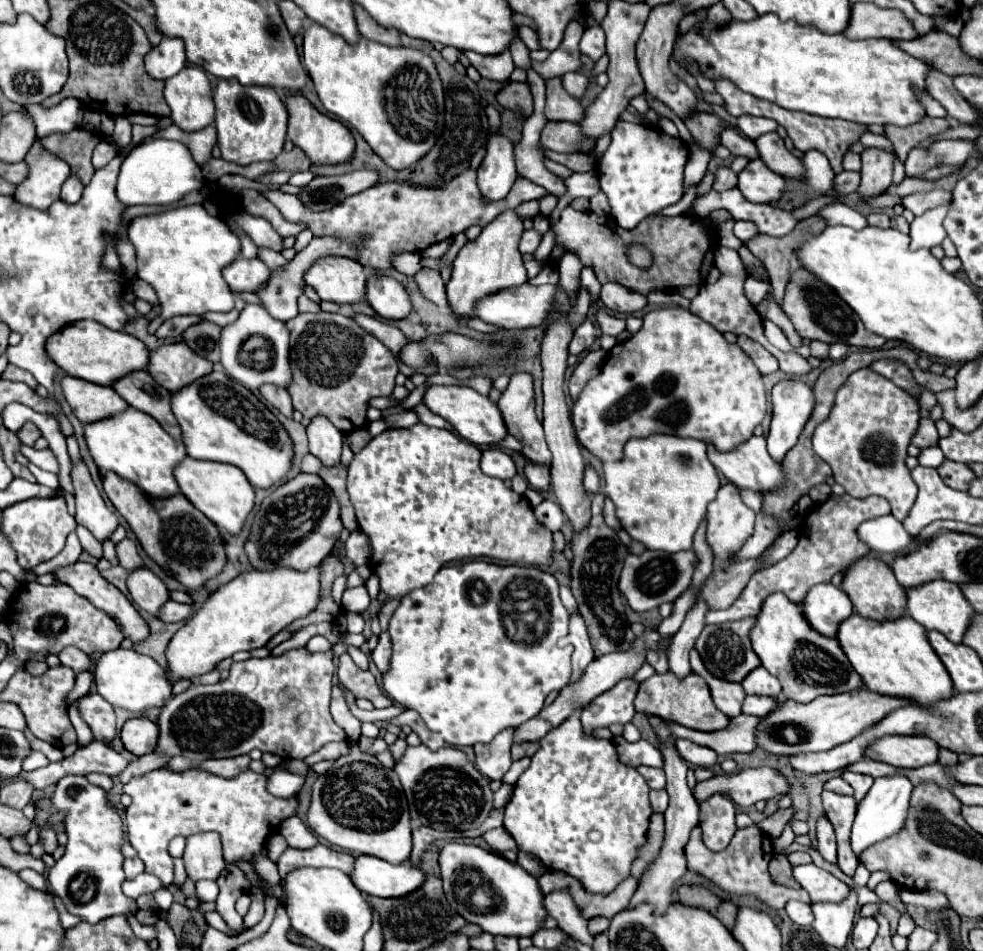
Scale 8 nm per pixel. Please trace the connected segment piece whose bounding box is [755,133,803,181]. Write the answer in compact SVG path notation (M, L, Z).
M767 133L761 135L755 141L759 153L761 153L761 161L775 173L787 177L787 179L795 179L799 181L799 177L803 177L803 161L793 157L787 149L783 139L777 133Z

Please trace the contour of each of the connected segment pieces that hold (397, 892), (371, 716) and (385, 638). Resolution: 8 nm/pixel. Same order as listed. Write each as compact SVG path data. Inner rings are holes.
M361 855L355 859L351 881L357 889L375 897L405 897L423 885L427 875L409 863L391 865L379 857Z
M347 691L347 701L349 701L349 705L351 705L351 711L353 711L353 714L361 722L388 721L395 717L395 715L399 715L401 711L405 711L401 705L391 705L391 707L384 709L374 708L368 711L361 710L356 707L355 697L352 693L349 693L349 691Z
M381 633L379 645L377 645L375 651L371 653L371 659L373 659L373 663L377 665L377 669L379 669L381 673L387 673L389 661L391 661L391 641L389 641L389 635L387 635L387 633Z

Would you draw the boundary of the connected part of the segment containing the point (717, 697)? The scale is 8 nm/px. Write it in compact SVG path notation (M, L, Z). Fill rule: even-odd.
M691 649L689 657L691 657L691 671L699 673L707 681L707 687L711 689L711 697L715 701L715 707L719 711L723 711L727 717L737 717L741 713L741 703L745 699L743 687L739 683L719 681L717 677L713 677L705 669L705 665L703 665L703 661L701 661L701 657L699 657L699 653L695 649Z

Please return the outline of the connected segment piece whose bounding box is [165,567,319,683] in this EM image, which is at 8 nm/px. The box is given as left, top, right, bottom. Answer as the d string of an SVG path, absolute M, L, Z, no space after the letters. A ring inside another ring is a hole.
M319 567L307 573L291 569L275 571L245 571L219 591L209 595L203 607L173 635L165 657L167 675L171 683L181 679L193 679L205 675L223 659L233 657L237 651L251 651L265 647L267 641L277 635L291 621L305 617L319 603Z

